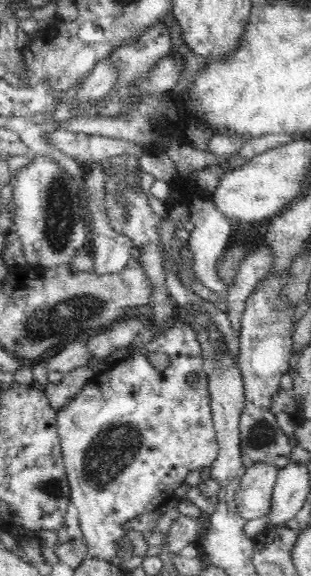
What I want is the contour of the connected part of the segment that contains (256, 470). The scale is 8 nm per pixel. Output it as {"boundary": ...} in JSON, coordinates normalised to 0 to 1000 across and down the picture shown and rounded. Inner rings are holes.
{"boundary":[[[820,804],[791,813],[756,859],[756,873],[785,903],[817,903],[868,889],[894,818],[875,804]]]}

